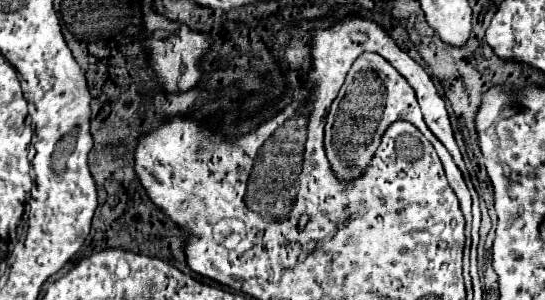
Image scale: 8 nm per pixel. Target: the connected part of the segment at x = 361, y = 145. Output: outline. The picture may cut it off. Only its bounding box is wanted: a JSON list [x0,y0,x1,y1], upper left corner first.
[325,52,435,180]

